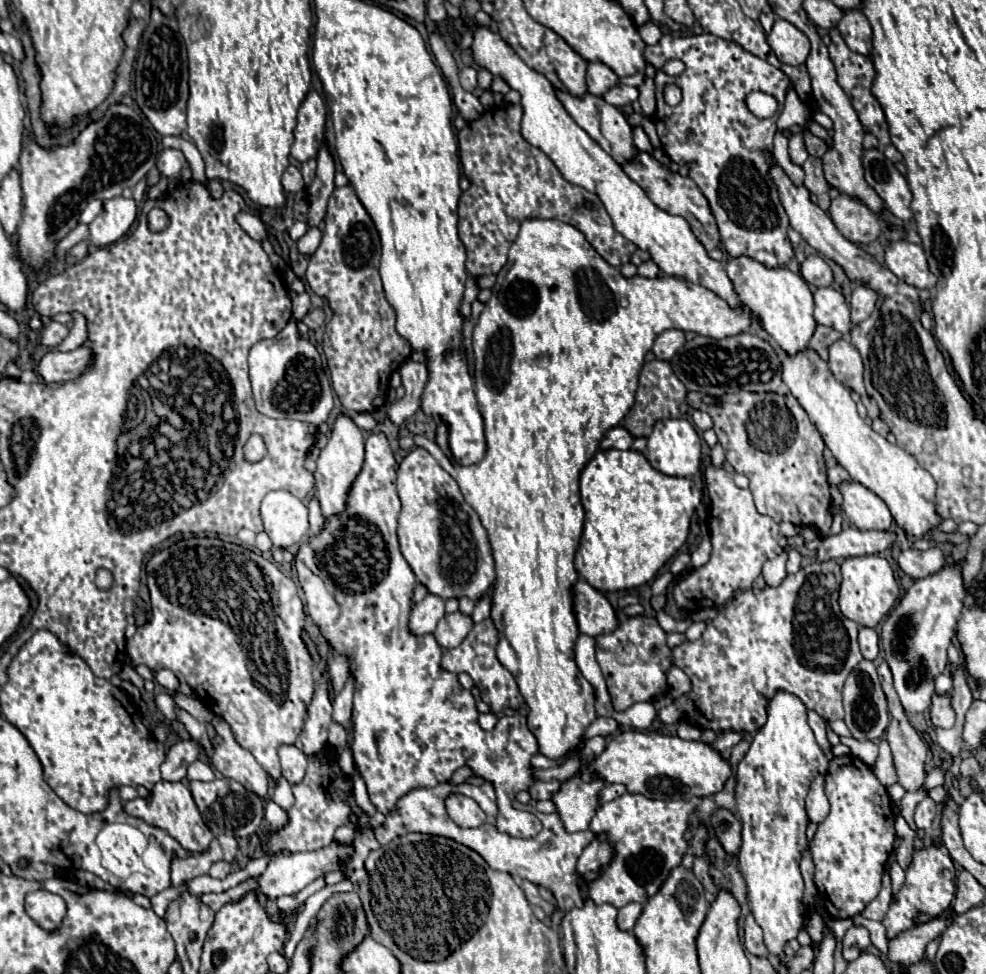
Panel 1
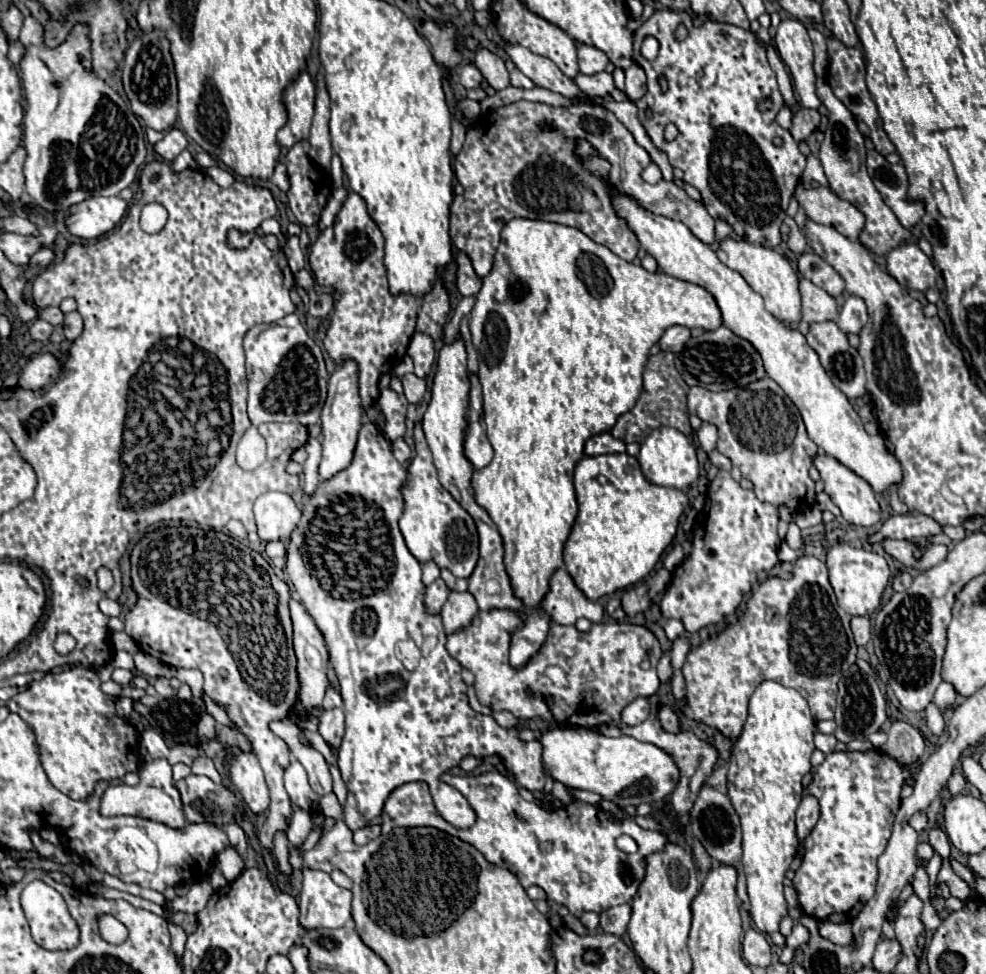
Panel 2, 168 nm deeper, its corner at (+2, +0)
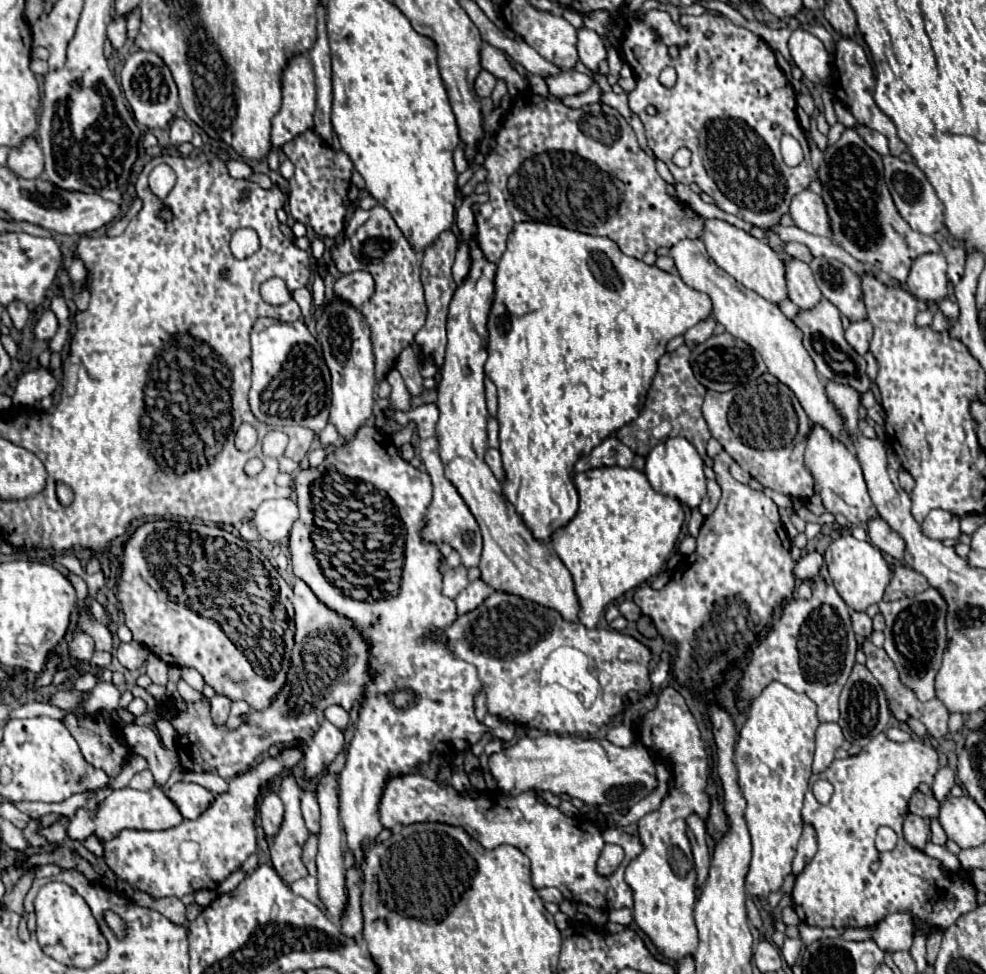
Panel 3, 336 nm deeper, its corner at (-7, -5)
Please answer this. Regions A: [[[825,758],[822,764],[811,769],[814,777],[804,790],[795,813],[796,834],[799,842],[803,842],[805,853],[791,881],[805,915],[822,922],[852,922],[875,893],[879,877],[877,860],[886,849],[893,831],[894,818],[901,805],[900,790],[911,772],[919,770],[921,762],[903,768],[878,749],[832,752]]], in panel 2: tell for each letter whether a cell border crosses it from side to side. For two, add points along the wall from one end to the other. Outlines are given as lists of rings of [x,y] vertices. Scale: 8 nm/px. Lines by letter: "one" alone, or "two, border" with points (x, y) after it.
A: two, border (804, 793), (811, 794), (817, 800), (820, 814), (803, 842)

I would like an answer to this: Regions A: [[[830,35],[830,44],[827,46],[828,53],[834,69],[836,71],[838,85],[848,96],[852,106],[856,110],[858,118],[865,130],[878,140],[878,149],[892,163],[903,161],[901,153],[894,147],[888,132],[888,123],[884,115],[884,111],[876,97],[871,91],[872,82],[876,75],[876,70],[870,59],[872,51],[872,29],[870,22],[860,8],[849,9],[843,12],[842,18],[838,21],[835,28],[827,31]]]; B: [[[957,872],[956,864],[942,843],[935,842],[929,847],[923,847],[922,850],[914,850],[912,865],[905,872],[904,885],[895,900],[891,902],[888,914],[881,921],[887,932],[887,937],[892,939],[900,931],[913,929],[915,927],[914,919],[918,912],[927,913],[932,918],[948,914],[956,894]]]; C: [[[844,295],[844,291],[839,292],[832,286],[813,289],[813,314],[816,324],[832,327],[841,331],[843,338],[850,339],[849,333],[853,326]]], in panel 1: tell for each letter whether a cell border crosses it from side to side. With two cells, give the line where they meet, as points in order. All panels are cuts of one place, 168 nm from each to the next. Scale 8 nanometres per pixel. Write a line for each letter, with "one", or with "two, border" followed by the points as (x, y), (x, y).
A: two, border (835, 28), (852, 50), (868, 56)
B: one
C: one

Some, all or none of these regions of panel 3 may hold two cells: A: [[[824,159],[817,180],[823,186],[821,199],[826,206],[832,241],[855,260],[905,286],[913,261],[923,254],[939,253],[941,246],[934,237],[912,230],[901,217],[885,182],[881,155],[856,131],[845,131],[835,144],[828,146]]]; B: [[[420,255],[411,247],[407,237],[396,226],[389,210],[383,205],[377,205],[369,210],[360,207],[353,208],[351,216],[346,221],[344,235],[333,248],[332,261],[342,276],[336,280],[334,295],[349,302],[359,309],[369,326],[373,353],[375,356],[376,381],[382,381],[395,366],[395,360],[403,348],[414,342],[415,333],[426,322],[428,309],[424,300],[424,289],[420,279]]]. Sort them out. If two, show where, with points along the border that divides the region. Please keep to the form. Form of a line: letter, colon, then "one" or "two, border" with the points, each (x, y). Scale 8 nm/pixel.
A: one
B: two, border (342, 274), (354, 269), (364, 269), (374, 282), (374, 290), (370, 297), (358, 308)

